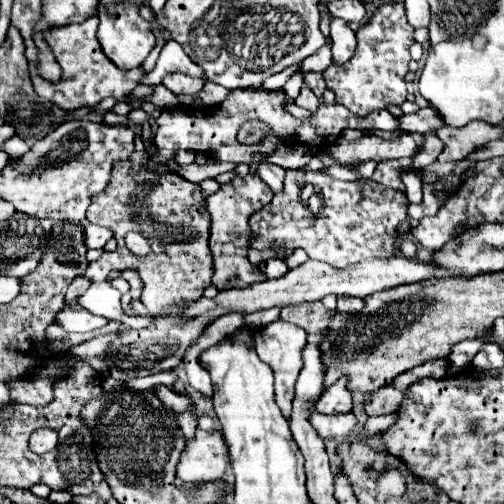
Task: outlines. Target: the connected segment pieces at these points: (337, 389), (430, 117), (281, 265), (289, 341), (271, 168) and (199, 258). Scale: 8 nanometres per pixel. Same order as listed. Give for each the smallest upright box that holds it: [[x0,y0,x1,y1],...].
[[315,377,351,415],[397,107,443,133],[261,259,289,279],[255,321,307,417],[259,159,285,193],[85,153,213,315]]

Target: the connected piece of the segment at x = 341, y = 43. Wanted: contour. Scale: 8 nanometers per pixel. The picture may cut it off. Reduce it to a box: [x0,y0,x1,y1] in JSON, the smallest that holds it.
[331,19,357,65]

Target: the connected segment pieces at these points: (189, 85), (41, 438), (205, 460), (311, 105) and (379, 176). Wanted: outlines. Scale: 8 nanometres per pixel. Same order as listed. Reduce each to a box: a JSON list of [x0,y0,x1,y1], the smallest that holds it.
[[163,73,203,95],[29,428,58,454],[177,429,229,483],[295,87,319,111],[369,157,411,191]]

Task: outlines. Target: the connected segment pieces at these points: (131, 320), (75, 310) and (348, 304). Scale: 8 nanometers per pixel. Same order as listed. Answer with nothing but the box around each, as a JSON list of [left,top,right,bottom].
[[121,315,153,329],[53,305,107,333],[336,297,363,313]]

